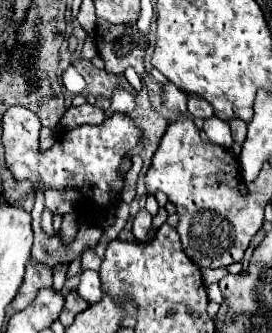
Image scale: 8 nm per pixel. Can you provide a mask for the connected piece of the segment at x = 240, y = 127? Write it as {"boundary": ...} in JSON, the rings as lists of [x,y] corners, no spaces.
{"boundary":[[[232,119],[230,127],[232,127],[232,139],[234,139],[234,143],[242,145],[246,141],[246,123],[240,121],[240,119]]]}

